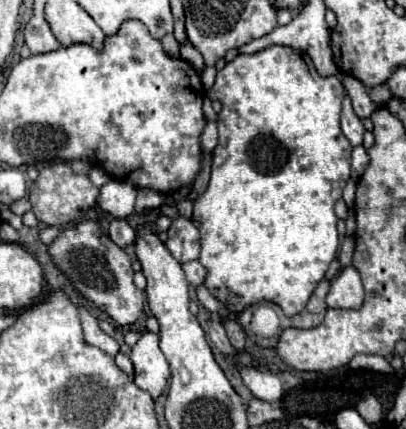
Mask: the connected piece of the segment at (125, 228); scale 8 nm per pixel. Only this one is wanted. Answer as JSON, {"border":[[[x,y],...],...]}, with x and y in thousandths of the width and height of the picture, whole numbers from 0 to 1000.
{"border":[[[273,513],[268,517],[268,536],[264,536],[268,555],[293,569],[298,578],[318,573],[333,564],[333,550],[337,550],[337,536],[313,517],[313,513]]]}

